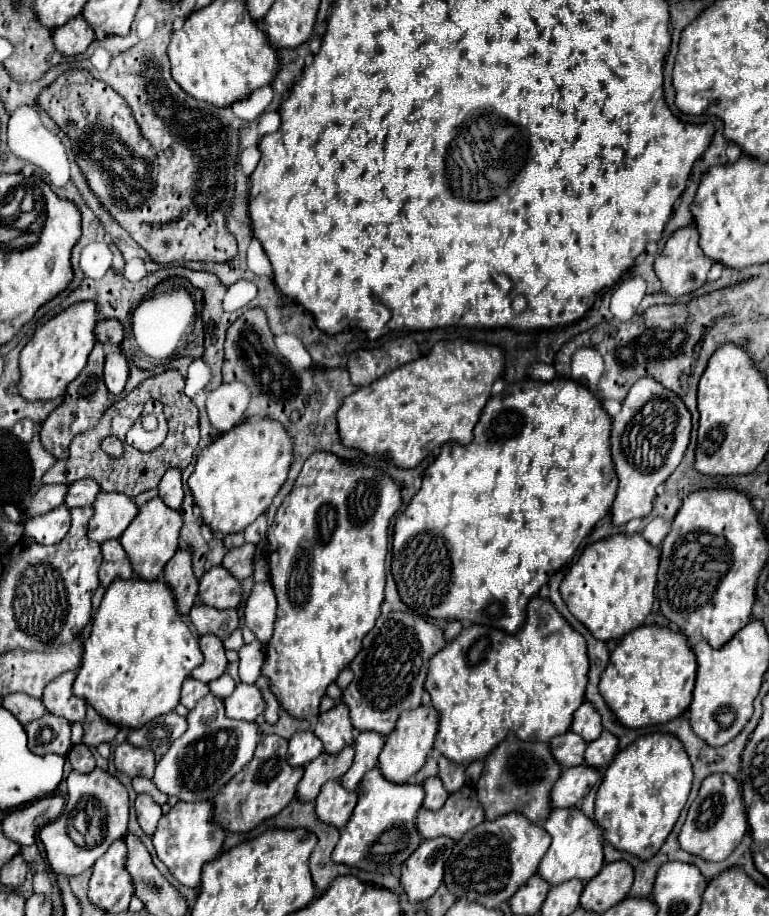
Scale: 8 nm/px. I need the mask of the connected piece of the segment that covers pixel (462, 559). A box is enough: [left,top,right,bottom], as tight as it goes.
[391,378,617,634]

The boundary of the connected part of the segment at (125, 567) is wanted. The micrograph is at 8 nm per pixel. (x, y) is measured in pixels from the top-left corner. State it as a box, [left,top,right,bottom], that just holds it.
[99,540,133,588]

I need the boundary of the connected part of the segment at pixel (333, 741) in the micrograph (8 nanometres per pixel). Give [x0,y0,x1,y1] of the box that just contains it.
[313,704,353,754]

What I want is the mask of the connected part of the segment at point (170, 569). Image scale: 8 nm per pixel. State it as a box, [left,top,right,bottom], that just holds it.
[165,546,199,616]

